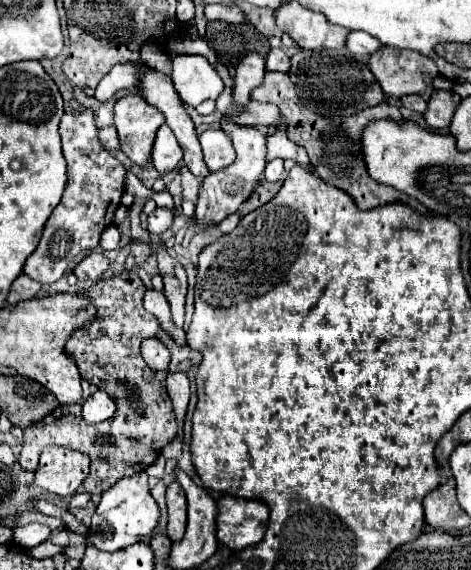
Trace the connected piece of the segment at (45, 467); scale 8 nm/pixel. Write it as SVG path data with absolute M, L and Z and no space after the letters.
M48 446L40 452L40 462L34 472L34 486L40 486L42 490L54 492L58 496L74 496L88 476L88 466L90 466L88 454L65 447Z

